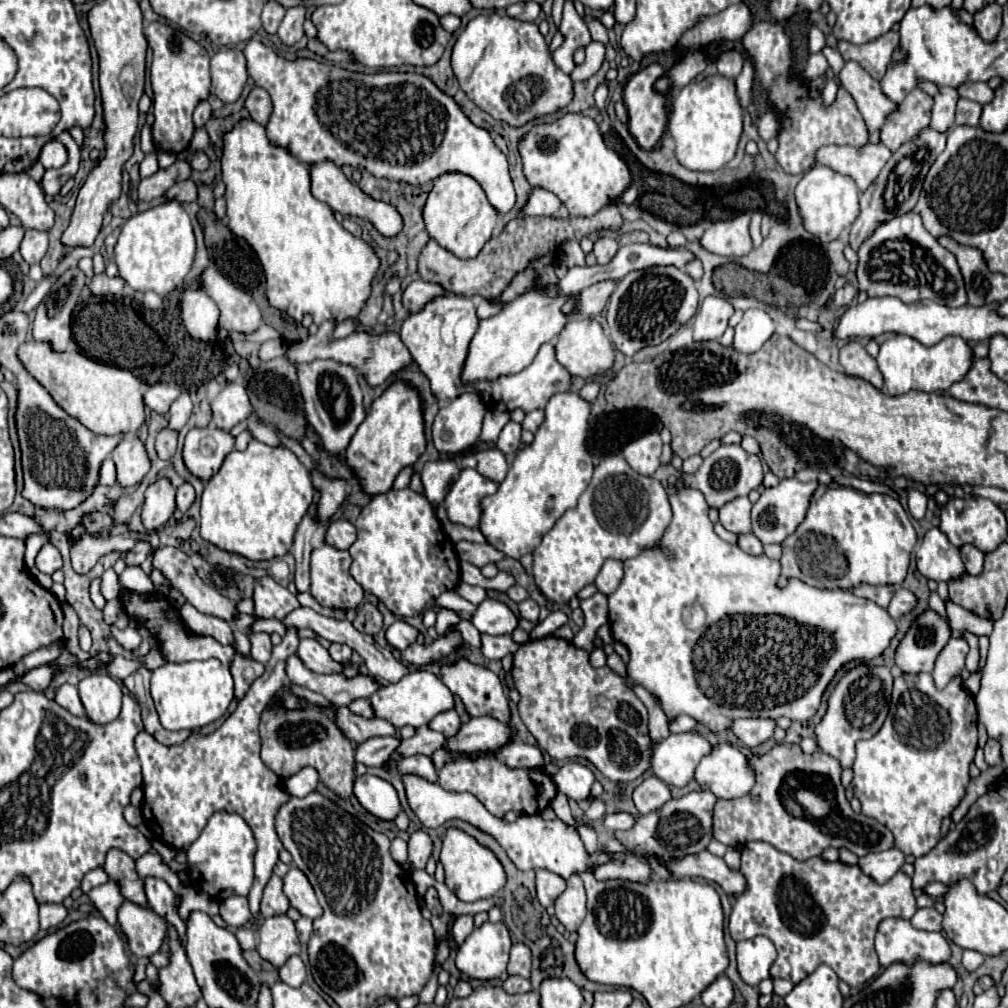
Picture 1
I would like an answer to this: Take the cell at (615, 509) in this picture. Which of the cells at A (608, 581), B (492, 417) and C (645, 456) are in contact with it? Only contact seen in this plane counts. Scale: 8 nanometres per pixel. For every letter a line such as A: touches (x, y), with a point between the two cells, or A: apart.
A: touches (603, 564)
B: apart
C: touches (632, 467)

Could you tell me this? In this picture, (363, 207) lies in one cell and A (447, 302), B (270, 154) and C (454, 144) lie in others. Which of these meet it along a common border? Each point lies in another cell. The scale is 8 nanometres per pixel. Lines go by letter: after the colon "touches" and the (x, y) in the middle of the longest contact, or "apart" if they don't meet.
A: apart
B: touches (316, 197)
C: touches (327, 161)

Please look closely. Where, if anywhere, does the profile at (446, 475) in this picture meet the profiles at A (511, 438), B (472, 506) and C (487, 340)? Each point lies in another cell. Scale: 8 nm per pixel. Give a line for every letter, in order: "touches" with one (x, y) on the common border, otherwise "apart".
A: apart
B: touches (450, 486)
C: apart

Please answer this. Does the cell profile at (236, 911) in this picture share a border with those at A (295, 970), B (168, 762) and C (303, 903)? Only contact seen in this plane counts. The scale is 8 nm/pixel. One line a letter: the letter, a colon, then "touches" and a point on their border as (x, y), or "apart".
A: apart
B: touches (249, 908)
C: apart

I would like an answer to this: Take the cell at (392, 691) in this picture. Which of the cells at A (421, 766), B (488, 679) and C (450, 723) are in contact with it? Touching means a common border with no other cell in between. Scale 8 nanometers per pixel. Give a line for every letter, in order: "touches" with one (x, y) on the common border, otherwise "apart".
A: apart
B: touches (447, 687)
C: touches (438, 713)

